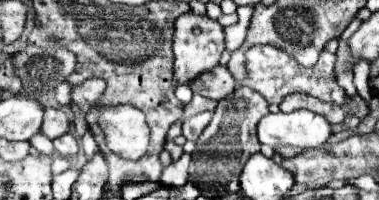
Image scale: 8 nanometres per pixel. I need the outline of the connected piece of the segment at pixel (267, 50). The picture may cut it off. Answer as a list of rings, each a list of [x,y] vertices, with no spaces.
[[[254,46],[246,52],[246,78],[242,80],[242,86],[250,86],[252,90],[260,92],[268,100],[268,104],[282,102],[286,92],[316,96],[324,102],[346,102],[346,92],[334,80],[334,54],[326,50],[320,54],[320,60],[314,68],[304,68],[298,66],[298,62],[294,62],[294,58],[290,58],[290,54],[286,54],[284,50],[278,50],[274,46]]]

